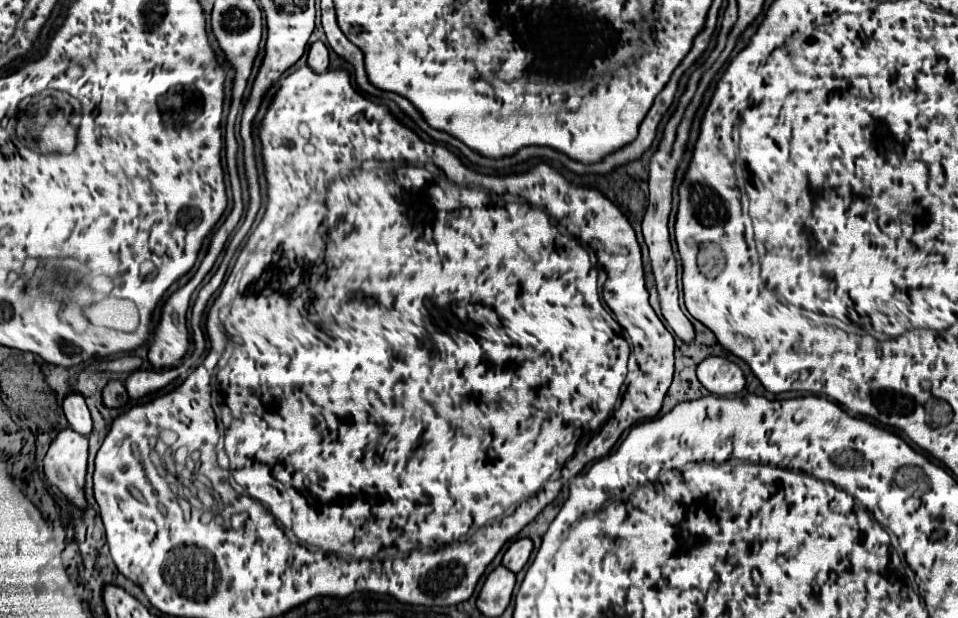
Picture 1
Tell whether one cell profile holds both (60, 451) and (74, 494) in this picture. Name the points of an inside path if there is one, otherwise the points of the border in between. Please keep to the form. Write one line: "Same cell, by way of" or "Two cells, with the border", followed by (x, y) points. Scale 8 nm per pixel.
Same cell, by way of (68, 476)

